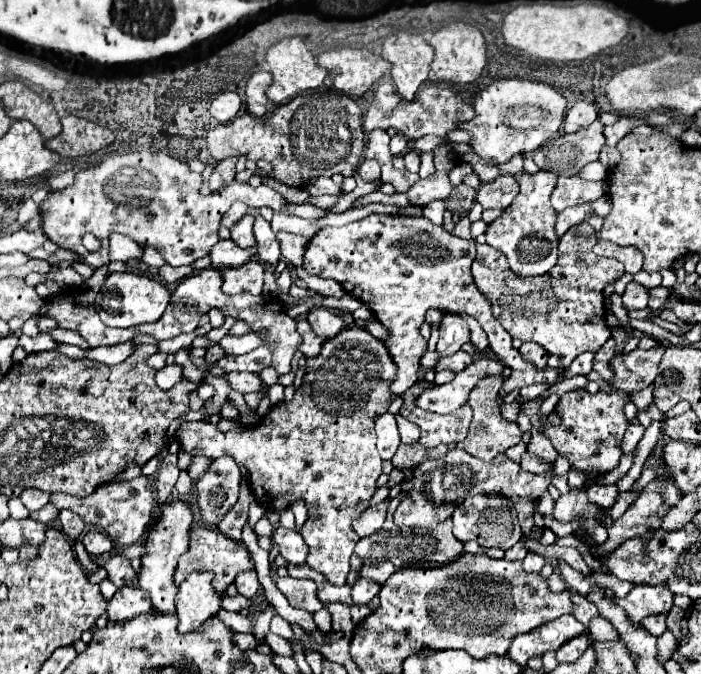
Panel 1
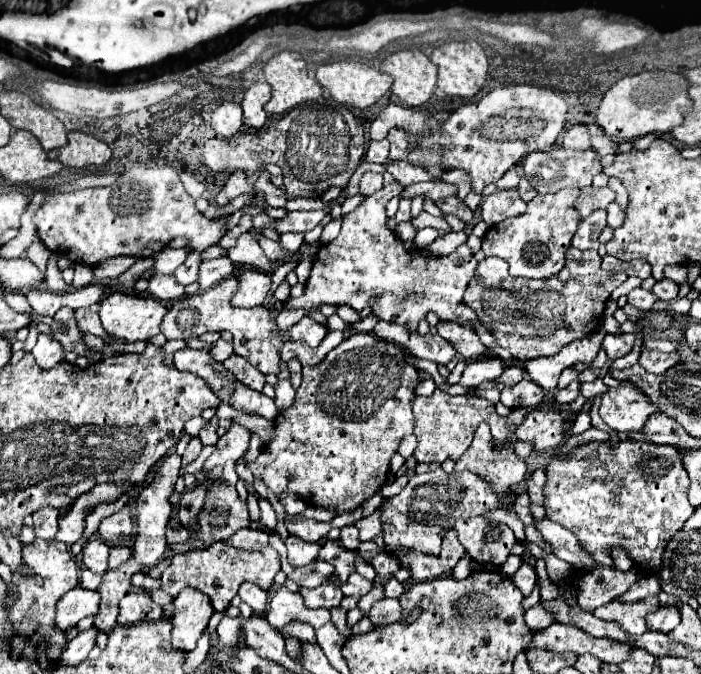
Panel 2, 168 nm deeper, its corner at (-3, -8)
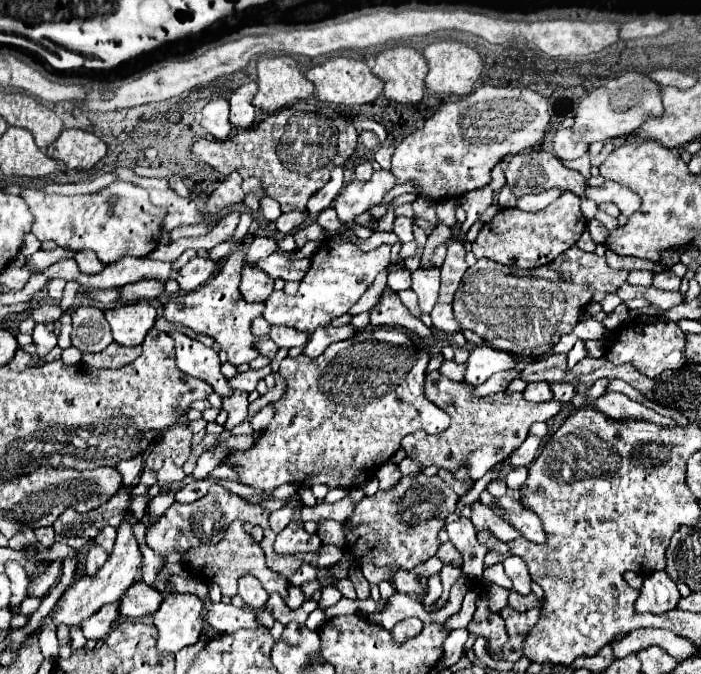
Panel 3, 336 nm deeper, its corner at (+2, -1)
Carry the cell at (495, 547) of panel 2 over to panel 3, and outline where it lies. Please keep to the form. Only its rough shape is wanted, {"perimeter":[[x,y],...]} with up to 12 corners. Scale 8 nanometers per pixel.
{"perimeter":[[466,517],[448,523],[450,541],[462,553],[468,577],[482,577],[490,549],[478,541]]}

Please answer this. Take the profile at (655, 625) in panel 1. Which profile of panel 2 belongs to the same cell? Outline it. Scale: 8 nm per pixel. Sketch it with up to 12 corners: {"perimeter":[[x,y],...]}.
{"perimeter":[[659,606],[647,616],[649,630],[671,632],[681,622],[677,606]]}

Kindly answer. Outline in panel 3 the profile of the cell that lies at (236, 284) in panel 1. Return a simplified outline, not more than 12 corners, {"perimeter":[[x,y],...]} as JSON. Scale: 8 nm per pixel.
{"perimeter":[[242,269],[240,293],[246,301],[266,301],[274,279],[262,269]]}

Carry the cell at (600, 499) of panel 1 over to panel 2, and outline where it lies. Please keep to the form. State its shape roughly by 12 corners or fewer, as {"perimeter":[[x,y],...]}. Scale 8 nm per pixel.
{"perimeter":[[617,568],[583,570],[577,602],[593,612],[623,596],[639,578]]}

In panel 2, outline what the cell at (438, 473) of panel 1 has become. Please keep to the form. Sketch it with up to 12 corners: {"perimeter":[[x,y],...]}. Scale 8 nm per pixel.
{"perimeter":[[473,472],[413,474],[381,510],[383,542],[439,556],[455,520],[501,508]]}

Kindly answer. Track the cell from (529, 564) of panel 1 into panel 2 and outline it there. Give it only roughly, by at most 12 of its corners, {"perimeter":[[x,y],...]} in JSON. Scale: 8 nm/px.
{"perimeter":[[523,562],[511,576],[513,584],[529,596],[535,588],[535,570]]}

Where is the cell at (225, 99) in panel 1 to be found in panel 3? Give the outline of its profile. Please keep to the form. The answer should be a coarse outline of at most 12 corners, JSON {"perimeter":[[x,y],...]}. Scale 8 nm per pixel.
{"perimeter":[[210,101],[202,109],[202,127],[214,139],[232,131],[230,103]]}

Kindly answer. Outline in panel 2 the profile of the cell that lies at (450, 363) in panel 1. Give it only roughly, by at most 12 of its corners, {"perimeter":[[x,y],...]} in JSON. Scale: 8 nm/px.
{"perimeter":[[479,358],[467,364],[461,384],[479,386],[497,380],[505,370],[499,358]]}

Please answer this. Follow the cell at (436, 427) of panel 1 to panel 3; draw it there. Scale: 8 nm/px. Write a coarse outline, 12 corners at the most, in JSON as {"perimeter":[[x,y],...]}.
{"perimeter":[[440,371],[426,397],[450,415],[438,435],[414,431],[406,455],[448,471],[468,461],[478,481],[510,457],[554,397],[474,397]]}

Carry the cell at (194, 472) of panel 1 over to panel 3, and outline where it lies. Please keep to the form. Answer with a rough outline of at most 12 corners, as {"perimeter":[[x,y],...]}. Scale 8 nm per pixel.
{"perimeter":[[164,461],[158,471],[158,483],[182,481],[184,469],[174,461]]}

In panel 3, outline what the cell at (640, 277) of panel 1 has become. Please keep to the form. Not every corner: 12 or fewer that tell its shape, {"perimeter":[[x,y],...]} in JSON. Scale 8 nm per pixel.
{"perimeter":[[670,271],[654,273],[652,285],[678,291],[680,277]]}

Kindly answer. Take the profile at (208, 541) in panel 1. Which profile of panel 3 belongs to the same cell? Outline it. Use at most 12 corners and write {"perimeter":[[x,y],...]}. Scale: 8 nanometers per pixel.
{"perimeter":[[240,521],[216,545],[182,555],[196,579],[236,595],[236,581],[254,575],[268,593],[288,581],[268,569],[264,551]]}

